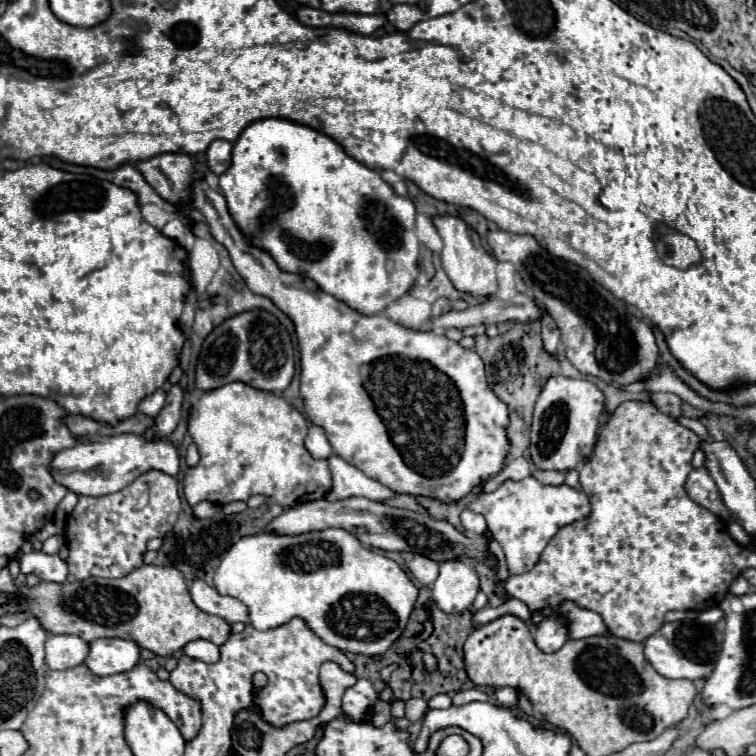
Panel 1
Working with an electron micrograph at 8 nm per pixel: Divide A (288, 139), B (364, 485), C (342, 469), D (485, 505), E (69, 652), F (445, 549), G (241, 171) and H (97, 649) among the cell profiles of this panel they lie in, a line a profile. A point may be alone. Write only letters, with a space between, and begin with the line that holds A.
A G
B C
D
E
F
H

